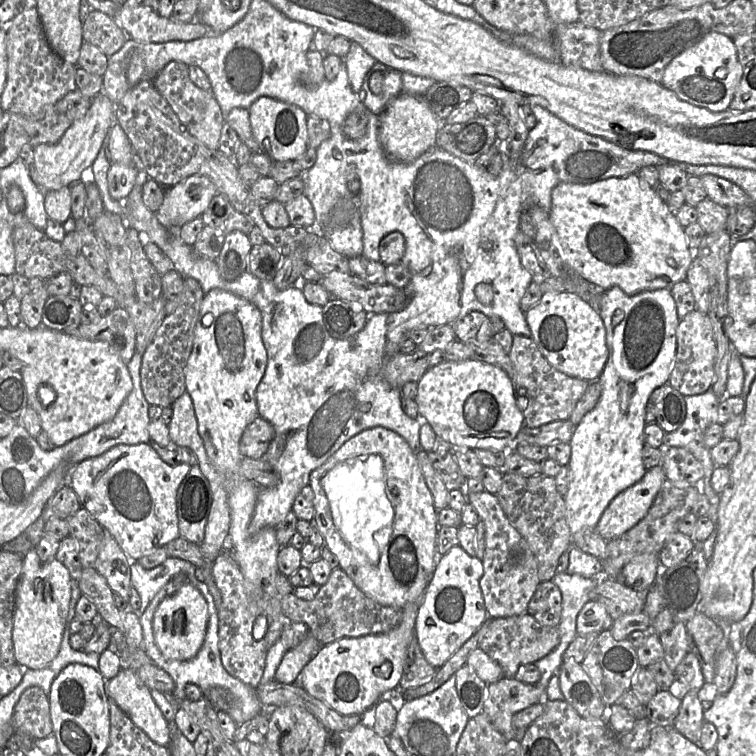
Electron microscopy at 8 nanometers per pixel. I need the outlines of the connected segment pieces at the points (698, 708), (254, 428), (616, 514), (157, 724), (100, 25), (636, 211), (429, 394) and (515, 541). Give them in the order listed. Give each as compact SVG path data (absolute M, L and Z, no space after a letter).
M688 691L681 697L679 713L673 728L691 742L700 745L700 737L704 720L705 708L694 691Z
M257 417L243 432L240 452L245 458L260 459L267 452L273 437L273 426L265 419Z
M661 464L647 470L639 481L611 500L594 530L605 540L627 532L647 514L665 480Z
M124 668L114 678L107 680L107 696L113 698L152 741L160 746L170 745L168 722L153 700L151 689L140 680L136 671Z
M98 10L91 11L82 22L83 40L98 47L108 57L118 52L129 40L117 21Z
M638 172L622 178L609 178L592 184L559 183L553 188L551 193L549 215L560 240L563 258L584 278L601 286L605 290L617 286L627 294L635 295L643 291L663 288L670 289L675 283L686 280L687 271L694 258L694 252L689 249L684 228L678 222L675 212L657 195L652 187L649 187L640 179Z
M470 358L463 361L447 360L428 368L417 382L414 401L418 405L420 419L429 423L436 435L453 447L508 452L514 448L517 433L525 426L523 413L517 406L513 381L507 373L494 365Z
M487 491L468 493L467 502L472 505L485 529L485 551L482 558L483 575L480 588L489 618L523 615L539 583L537 562L526 540L510 524L496 494Z

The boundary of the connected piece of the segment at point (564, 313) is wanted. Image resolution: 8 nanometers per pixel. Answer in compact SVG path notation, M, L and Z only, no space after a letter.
M569 291L547 292L539 302L525 312L530 337L549 364L566 375L586 381L598 381L608 359L606 329L602 318L595 308L578 295Z

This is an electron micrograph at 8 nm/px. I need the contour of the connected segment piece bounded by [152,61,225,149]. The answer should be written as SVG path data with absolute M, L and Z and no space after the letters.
M171 61L159 71L152 83L178 116L185 131L207 148L218 149L224 116L213 94L202 90L191 81L188 65Z

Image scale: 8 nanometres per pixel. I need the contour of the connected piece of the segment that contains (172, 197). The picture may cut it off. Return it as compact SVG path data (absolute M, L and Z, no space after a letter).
M191 175L164 190L163 201L154 215L167 229L179 229L200 217L218 193L212 180L204 175Z

